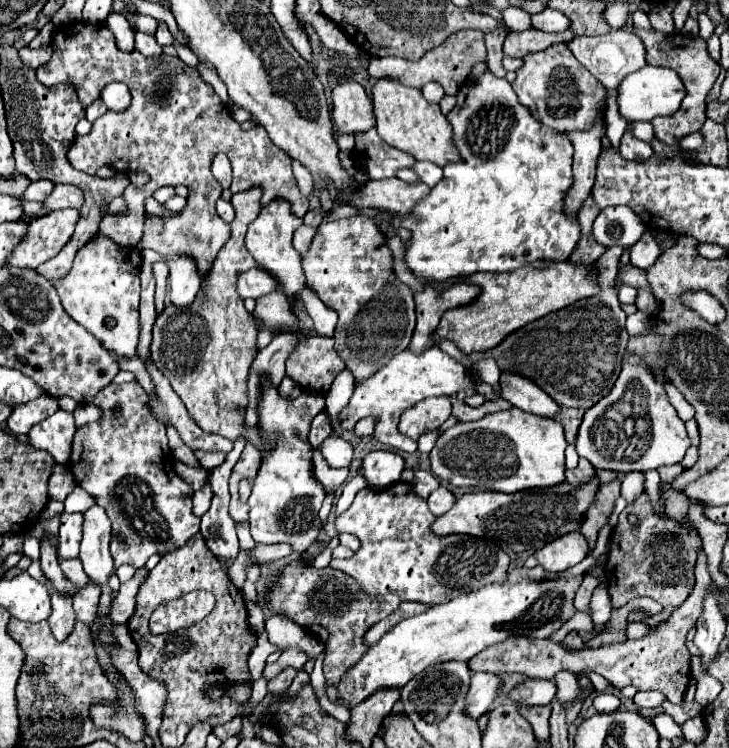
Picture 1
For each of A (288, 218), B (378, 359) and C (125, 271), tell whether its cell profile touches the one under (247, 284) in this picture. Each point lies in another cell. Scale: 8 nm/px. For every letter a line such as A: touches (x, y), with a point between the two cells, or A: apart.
A: touches (270, 275)
B: apart
C: apart

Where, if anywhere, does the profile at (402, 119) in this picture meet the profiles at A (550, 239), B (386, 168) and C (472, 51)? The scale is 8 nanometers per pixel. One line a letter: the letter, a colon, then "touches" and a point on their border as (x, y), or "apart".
A: touches (452, 143)
B: touches (393, 145)
C: touches (399, 82)

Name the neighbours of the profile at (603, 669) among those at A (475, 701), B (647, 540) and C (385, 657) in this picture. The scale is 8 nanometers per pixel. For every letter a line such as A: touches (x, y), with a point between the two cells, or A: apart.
A: touches (486, 671)
B: touches (689, 593)
C: touches (506, 640)

